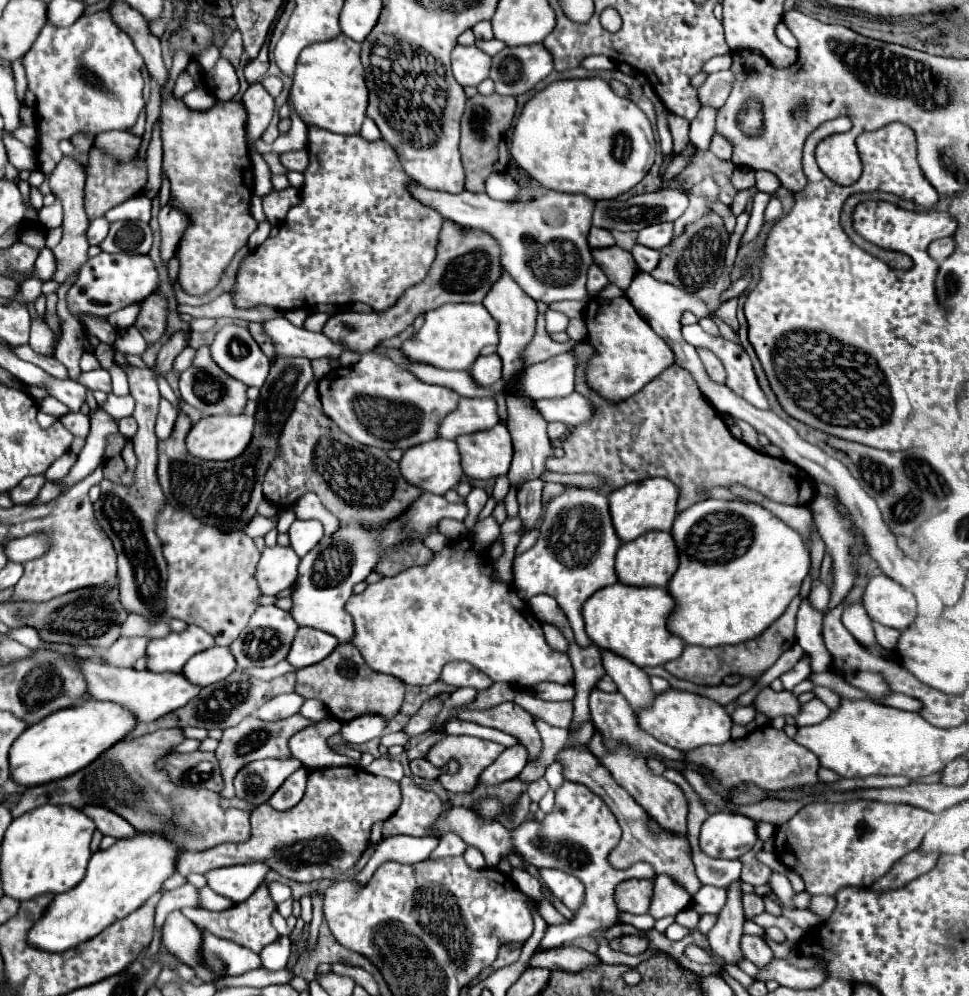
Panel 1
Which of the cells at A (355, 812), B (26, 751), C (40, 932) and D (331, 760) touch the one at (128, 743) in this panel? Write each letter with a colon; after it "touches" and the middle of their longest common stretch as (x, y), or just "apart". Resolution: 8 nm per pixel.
A: touches (224, 842)
B: touches (81, 768)
C: touches (162, 837)
D: apart

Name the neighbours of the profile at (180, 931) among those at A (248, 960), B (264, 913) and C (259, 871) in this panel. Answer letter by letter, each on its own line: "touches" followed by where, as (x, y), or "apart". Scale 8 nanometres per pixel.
A: touches (200, 959)
B: touches (190, 919)
C: apart

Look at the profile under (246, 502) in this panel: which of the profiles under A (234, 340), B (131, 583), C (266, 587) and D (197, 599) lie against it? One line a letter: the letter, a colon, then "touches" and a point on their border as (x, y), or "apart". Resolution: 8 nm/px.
A: touches (267, 376)
B: touches (156, 473)
C: apart
D: touches (202, 519)

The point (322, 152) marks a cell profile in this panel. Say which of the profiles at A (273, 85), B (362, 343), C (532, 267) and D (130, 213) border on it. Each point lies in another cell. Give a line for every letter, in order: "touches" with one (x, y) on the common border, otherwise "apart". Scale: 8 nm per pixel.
A: apart
B: touches (419, 282)
C: touches (423, 202)
D: apart

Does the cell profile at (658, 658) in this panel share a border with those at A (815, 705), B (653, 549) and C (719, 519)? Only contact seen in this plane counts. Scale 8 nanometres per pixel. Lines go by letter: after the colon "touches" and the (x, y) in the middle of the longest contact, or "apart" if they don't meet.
A: apart
B: touches (641, 586)
C: touches (667, 618)

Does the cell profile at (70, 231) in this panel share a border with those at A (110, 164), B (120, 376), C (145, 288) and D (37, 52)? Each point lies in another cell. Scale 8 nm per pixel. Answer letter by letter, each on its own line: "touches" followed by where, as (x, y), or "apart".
A: touches (83, 197)
B: apart
C: touches (82, 265)
D: touches (56, 165)

